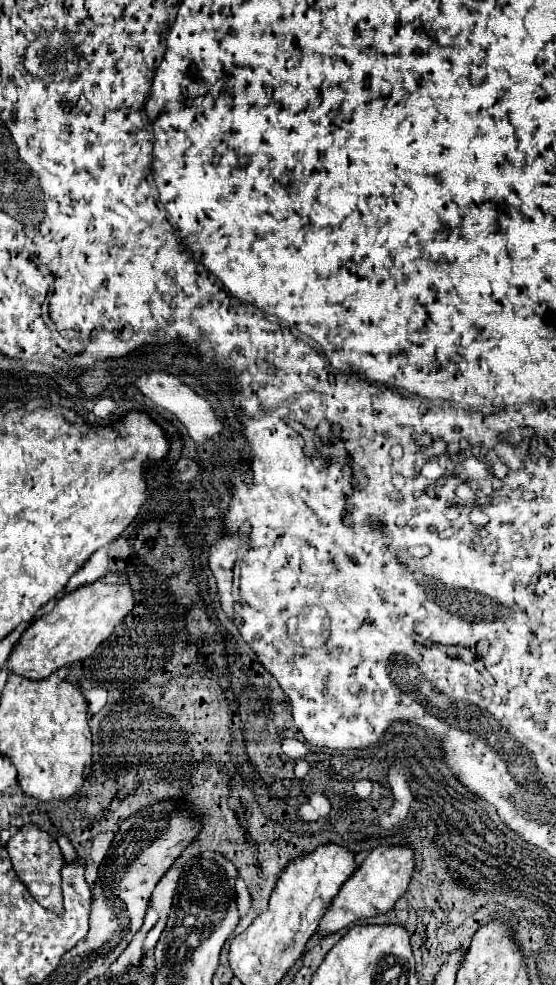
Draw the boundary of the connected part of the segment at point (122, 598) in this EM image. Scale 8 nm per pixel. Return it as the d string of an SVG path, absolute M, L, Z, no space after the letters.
M116 574L64 594L60 600L56 600L54 608L48 614L36 618L34 624L22 632L8 658L8 672L28 680L42 680L62 666L70 666L92 656L94 650L110 636L114 626L132 612L132 608L132 588L126 584L124 576Z

